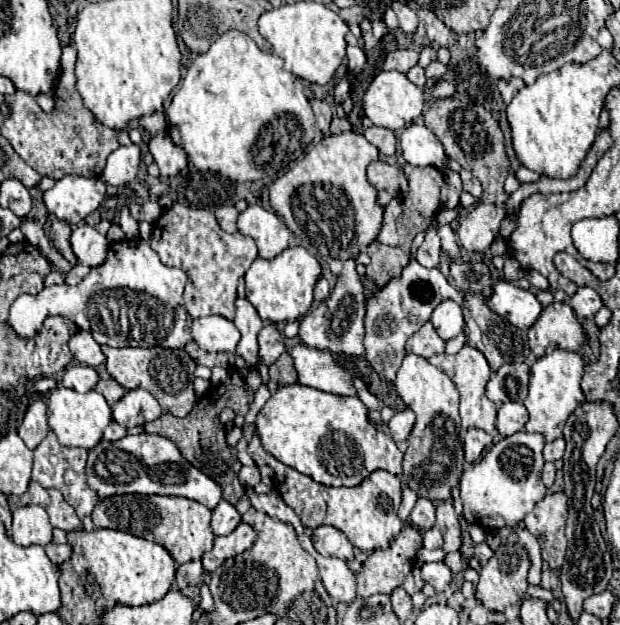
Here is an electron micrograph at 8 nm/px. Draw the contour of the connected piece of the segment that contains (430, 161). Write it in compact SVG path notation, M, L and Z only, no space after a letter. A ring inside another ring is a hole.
M413 123L409 125L403 133L401 133L401 149L403 149L403 157L409 165L417 165L417 167L445 167L449 165L453 171L459 171L461 165L453 159L447 159L445 149L441 145L441 141L435 137L433 131L429 131L425 125L421 123Z

